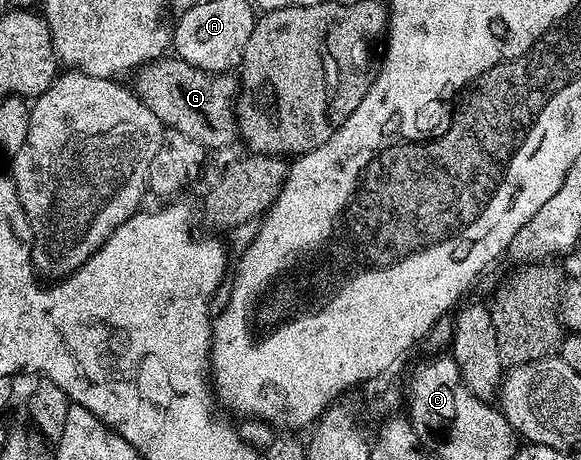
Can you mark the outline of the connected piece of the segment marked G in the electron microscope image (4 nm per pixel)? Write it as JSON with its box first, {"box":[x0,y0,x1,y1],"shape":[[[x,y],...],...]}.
{"box":[133,54,240,149],"shape":[[[173,54],[163,55],[133,73],[133,91],[160,118],[166,128],[188,134],[203,149],[222,148],[238,136],[240,80],[230,72],[205,72]]]}

